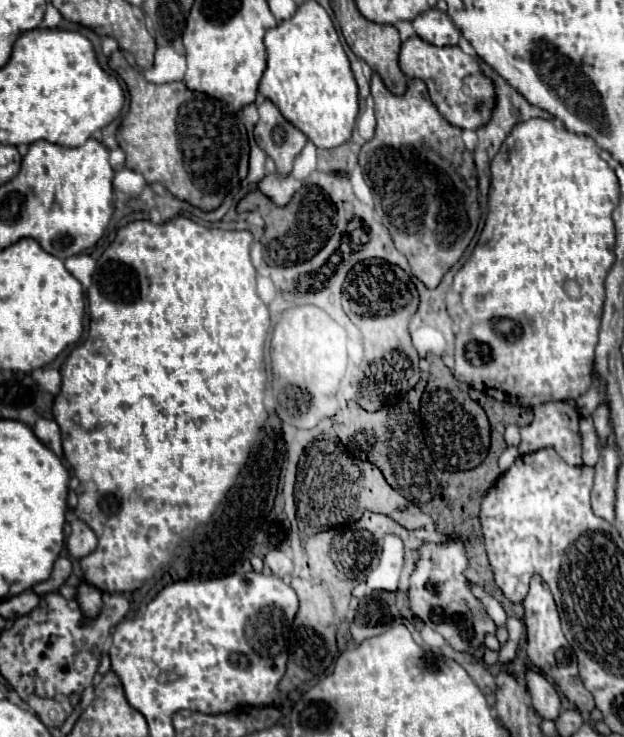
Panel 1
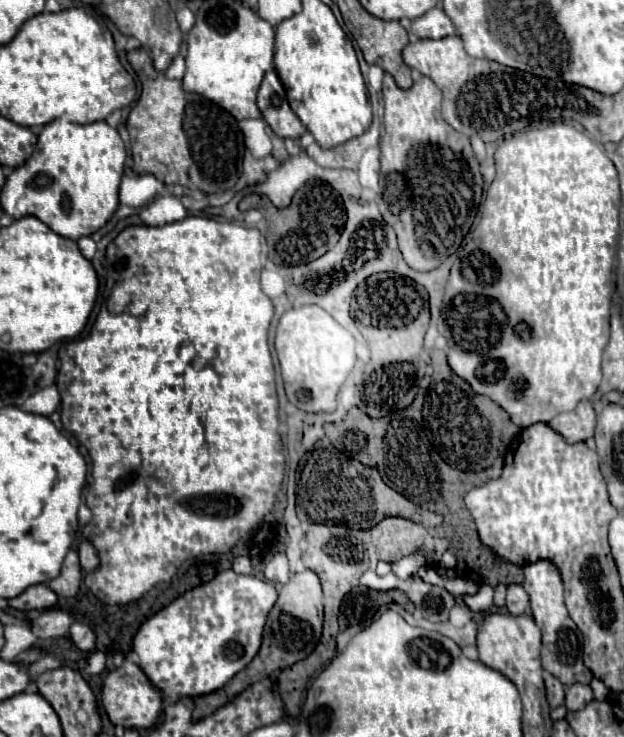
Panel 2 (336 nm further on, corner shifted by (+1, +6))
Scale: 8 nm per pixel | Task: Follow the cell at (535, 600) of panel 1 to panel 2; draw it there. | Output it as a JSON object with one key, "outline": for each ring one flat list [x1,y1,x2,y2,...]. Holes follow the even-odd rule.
{"outline":[[537,561,525,565,525,581,523,587,531,599,531,615,535,617,541,633,543,633,543,647,541,647,541,663,551,675,555,675,563,685,583,683,589,685,593,675,583,663,583,635,573,623,563,603,563,581,559,569,551,561]]}

